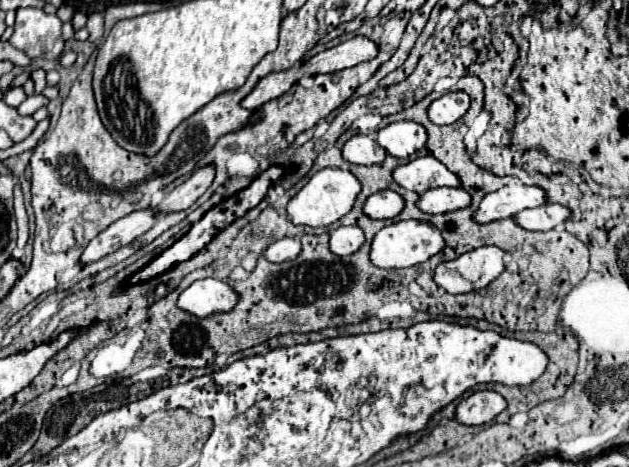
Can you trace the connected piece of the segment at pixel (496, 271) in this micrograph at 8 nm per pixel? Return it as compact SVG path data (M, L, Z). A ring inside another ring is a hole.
M480 247L458 259L440 263L434 281L448 293L468 293L486 287L504 271L504 251L500 247Z

